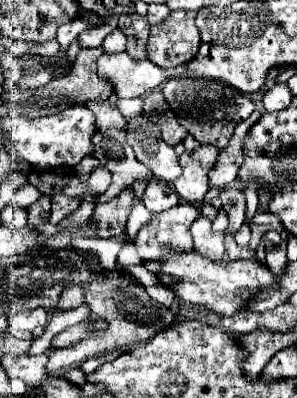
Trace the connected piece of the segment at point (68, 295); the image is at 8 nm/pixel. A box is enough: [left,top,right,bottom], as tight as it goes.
[57,286,85,312]

